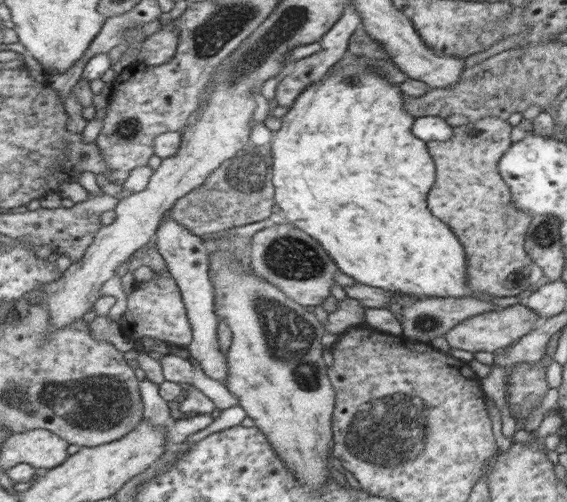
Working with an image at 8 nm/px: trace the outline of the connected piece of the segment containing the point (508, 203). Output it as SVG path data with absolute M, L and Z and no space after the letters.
M497 116L481 118L470 125L453 127L453 137L446 142L432 141L429 144L429 152L437 166L437 180L427 196L427 206L441 222L449 226L449 218L453 218L453 232L457 234L459 242L465 248L467 256L467 286L473 292L487 292L495 297L512 297L521 294L524 290L538 286L543 269L525 252L525 234L531 222L531 216L523 210L517 210L513 206L513 198L509 188L505 186L505 180L501 178L497 170L497 162L505 152L512 146L510 140L512 126L508 120Z

